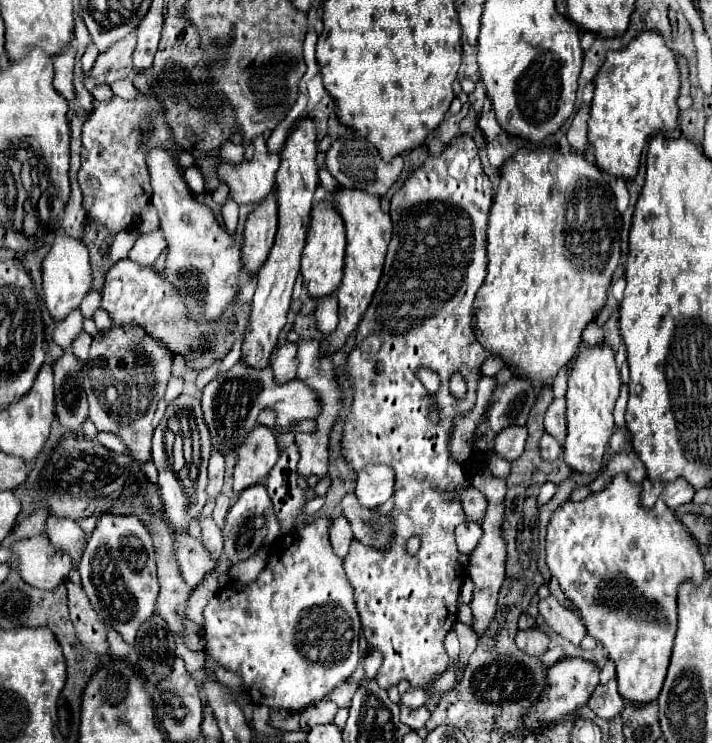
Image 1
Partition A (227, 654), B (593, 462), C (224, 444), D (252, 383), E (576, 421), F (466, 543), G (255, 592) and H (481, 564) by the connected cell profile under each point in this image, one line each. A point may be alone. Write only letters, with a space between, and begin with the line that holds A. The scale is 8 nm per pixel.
A G
B E
C D
F
H

